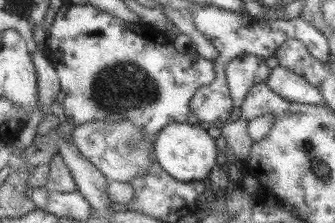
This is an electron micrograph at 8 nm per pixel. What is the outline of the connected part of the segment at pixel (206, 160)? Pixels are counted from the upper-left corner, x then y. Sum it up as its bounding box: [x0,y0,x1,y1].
[152,123,221,182]

